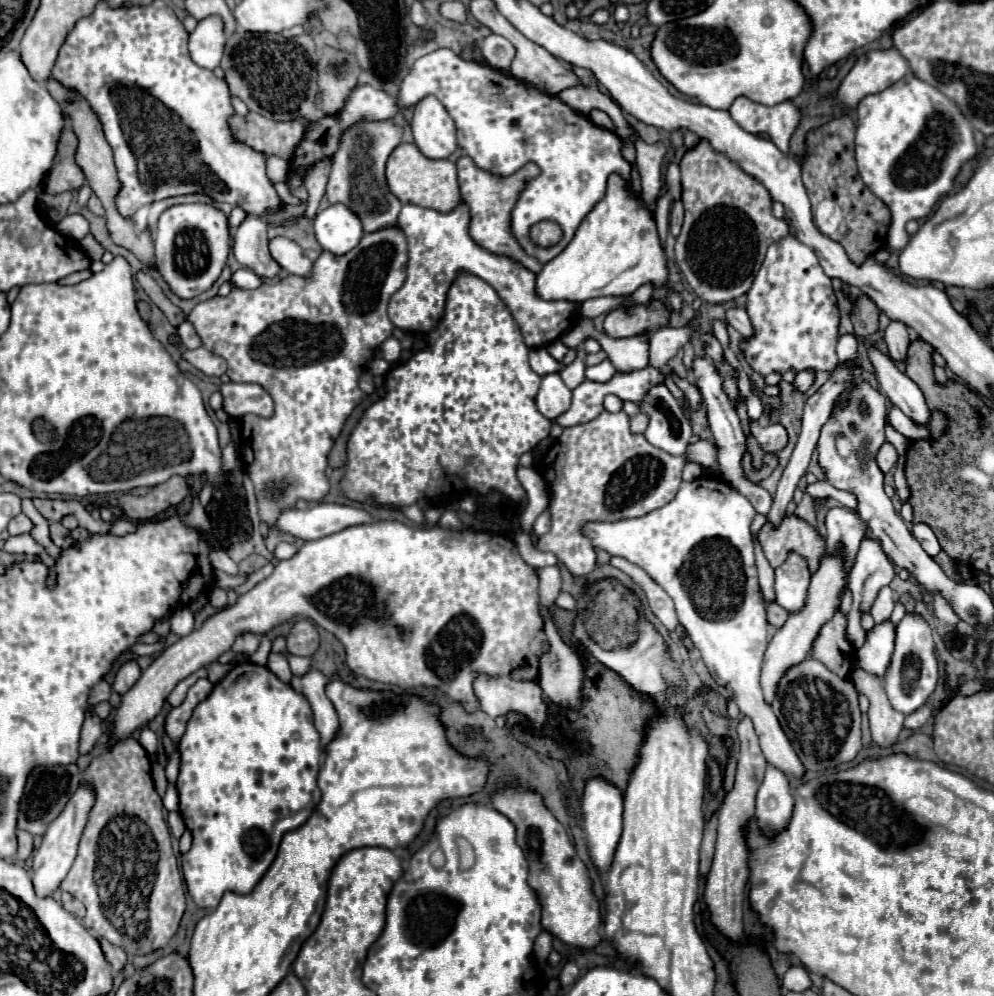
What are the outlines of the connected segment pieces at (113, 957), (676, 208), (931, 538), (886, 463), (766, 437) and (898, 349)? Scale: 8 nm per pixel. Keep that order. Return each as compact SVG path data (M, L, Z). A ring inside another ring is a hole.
M100 938L100 944L102 944L102 950L104 950L108 962L112 964L112 970L114 972L122 972L124 966L126 966L126 960L128 960L126 952L122 948L118 948L118 946L110 946L104 938Z
M676 200L676 202L672 204L672 210L670 210L670 234L672 234L674 238L680 234L682 220L684 220L684 208L682 208L682 202Z
M914 524L912 534L916 536L916 540L920 542L920 546L922 546L930 556L936 556L936 554L940 552L940 544L938 544L934 532L930 530L930 526L926 526L926 524Z
M884 442L884 444L882 444L882 448L880 448L880 450L878 450L878 454L876 454L878 468L886 474L886 472L890 472L890 470L892 470L892 466L896 464L896 460L898 460L898 454L896 454L894 446L892 446L892 444L888 444L888 442Z
M758 420L758 422L750 422L750 428L758 444L764 448L764 452L780 452L788 444L788 432L778 422Z
M892 320L890 326L884 332L884 340L888 344L888 350L890 350L890 358L892 360L904 360L906 358L910 340L908 340L908 328L906 328L904 322Z

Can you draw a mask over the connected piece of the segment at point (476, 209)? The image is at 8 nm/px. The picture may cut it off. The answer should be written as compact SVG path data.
M462 156L458 160L458 184L460 184L462 200L470 208L470 238L488 252L508 256L534 274L542 270L542 264L536 258L522 254L518 242L514 242L514 236L510 234L510 230L506 230L506 226L510 226L510 206L516 202L516 196L522 190L522 178L532 178L538 174L540 174L538 166L526 166L526 174L512 174L510 178L494 178L492 174L478 170L474 162L470 162L470 158Z

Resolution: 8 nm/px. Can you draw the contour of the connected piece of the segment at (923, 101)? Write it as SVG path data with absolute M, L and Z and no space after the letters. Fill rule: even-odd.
M906 74L880 94L862 98L856 114L856 164L860 178L890 208L892 224L888 230L888 246L892 250L902 250L908 238L908 232L904 230L906 222L928 216L936 202L952 190L954 176L958 174L960 166L976 156L978 148L974 142L974 130L966 118L962 118L962 112L944 94L938 94L938 90L926 86L926 82L918 80L914 74Z

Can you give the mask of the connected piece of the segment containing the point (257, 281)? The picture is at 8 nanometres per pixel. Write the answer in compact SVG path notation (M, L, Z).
M240 268L232 274L230 282L234 286L242 286L242 288L258 288L262 284L262 278L258 274L254 274L252 270L246 270L246 268Z

